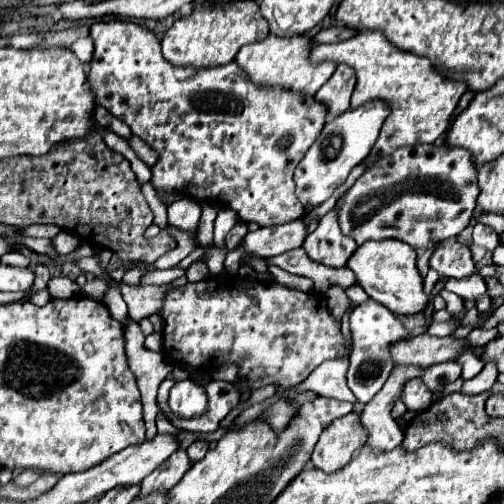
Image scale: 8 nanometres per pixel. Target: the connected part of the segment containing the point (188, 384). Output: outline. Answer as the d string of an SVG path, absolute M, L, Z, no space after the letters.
M181 380L171 388L167 404L171 406L171 412L181 418L195 418L207 412L209 400L205 386L195 380Z

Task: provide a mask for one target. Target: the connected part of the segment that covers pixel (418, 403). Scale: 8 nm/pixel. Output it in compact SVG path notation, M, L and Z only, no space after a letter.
M411 378L405 382L403 392L401 392L401 402L407 406L409 412L419 412L431 404L433 392L425 386L421 378Z

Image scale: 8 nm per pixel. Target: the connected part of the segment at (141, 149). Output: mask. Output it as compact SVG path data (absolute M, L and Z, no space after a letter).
M133 134L127 142L129 142L129 146L135 150L135 154L137 154L137 156L147 164L147 166L153 166L153 164L155 164L157 154L155 154L155 152L153 152L153 150L151 150L151 148L149 148L149 146L139 138L139 136Z

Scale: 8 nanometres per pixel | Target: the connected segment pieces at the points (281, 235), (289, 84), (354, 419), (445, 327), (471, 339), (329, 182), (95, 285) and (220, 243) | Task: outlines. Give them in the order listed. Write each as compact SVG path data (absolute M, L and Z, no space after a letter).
M293 220L279 226L265 226L255 232L247 232L247 236L239 242L237 248L229 250L224 267L226 271L237 274L241 260L245 256L269 258L293 248L299 248L307 236L307 228L301 220Z
M269 34L261 42L247 44L239 50L235 56L237 66L249 76L249 80L255 86L279 86L285 90L291 90L295 94L305 94L313 96L335 72L335 64L309 64L309 48L313 46L311 38L305 36L291 36L291 38L281 38Z
M347 414L333 420L321 434L319 442L315 444L311 462L315 468L323 472L335 472L337 468L345 466L353 452L359 450L365 442L365 430L359 424L357 414Z
M433 322L427 332L429 332L431 336L449 336L455 328L457 328L457 326L453 326L453 324L449 324L449 322Z
M473 328L465 340L467 340L471 346L483 346L483 344L487 344L487 340L491 340L491 338L495 338L495 336L497 336L497 328L491 328L491 330Z
M381 102L363 104L357 110L347 110L341 116L333 116L327 120L323 132L313 142L313 148L305 154L305 158L295 168L295 194L305 210L311 210L319 204L323 204L327 198L333 196L333 192L347 180L349 172L363 162L363 158L373 148L381 124L389 116L389 108Z
M95 278L95 280L87 282L87 284L85 284L85 288L83 288L83 292L85 292L87 296L91 296L93 300L103 300L105 290L107 290L107 284L105 284L103 280L99 280L99 278Z
M222 208L219 210L214 221L213 243L219 248L225 248L225 239L229 231L237 223L238 216L234 210L230 208Z

